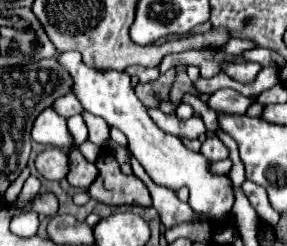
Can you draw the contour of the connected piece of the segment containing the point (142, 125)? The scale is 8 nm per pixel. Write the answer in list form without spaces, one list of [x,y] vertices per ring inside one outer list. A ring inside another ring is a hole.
[[[68,51],[58,55],[60,65],[72,73],[72,93],[84,105],[84,109],[92,115],[102,117],[108,125],[118,127],[126,139],[130,151],[136,155],[136,159],[142,163],[146,173],[152,177],[154,183],[170,187],[178,191],[180,187],[190,189],[190,207],[198,213],[210,215],[210,219],[228,217],[230,209],[234,205],[234,191],[230,187],[230,179],[224,175],[212,175],[208,171],[210,161],[202,153],[194,153],[188,147],[182,145],[182,141],[174,135],[164,133],[148,115],[146,107],[140,103],[140,99],[134,93],[132,81],[126,73],[120,71],[96,71],[88,65],[84,65],[82,55],[78,51]]]

